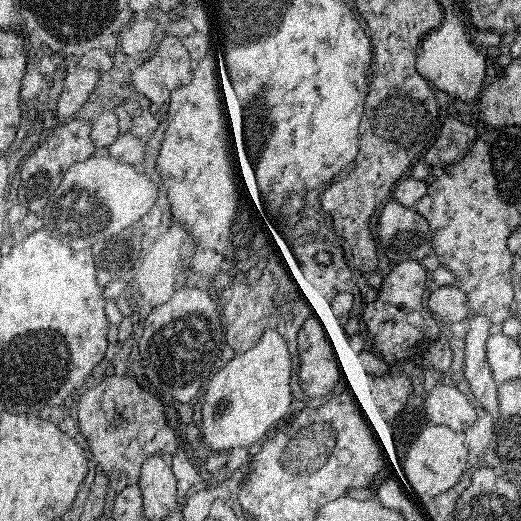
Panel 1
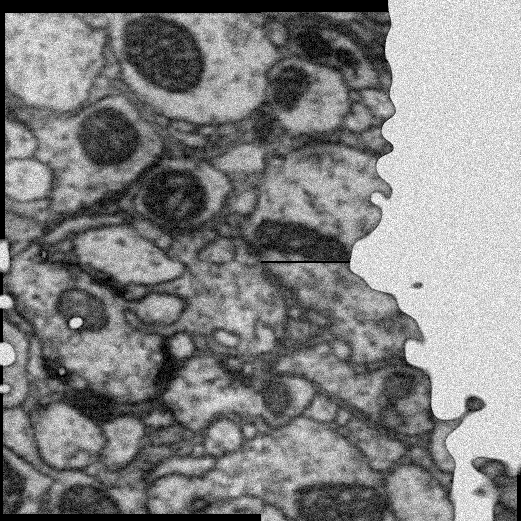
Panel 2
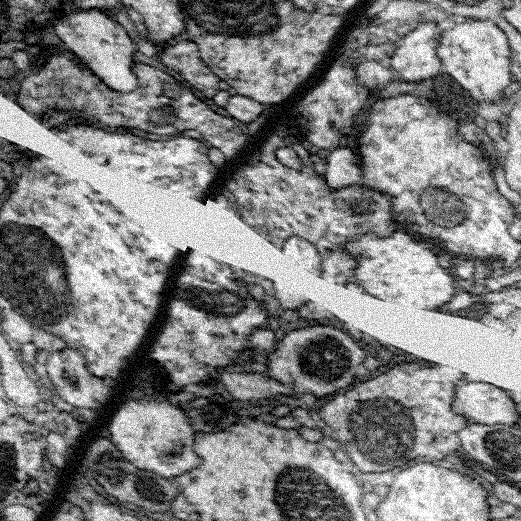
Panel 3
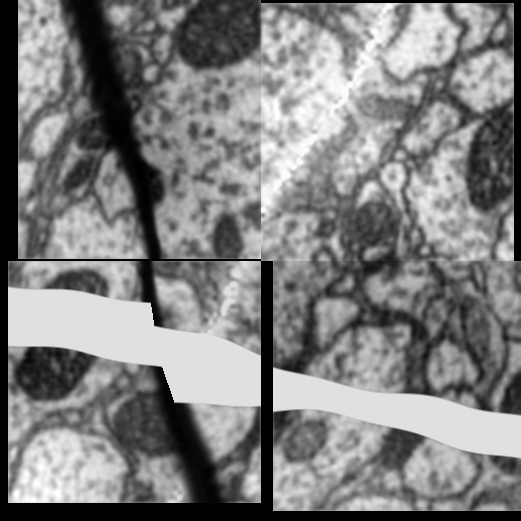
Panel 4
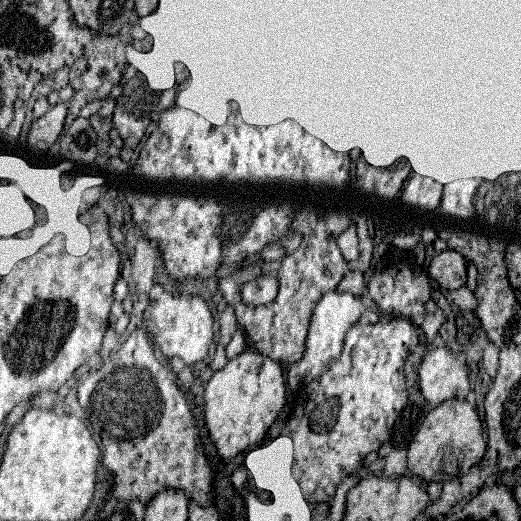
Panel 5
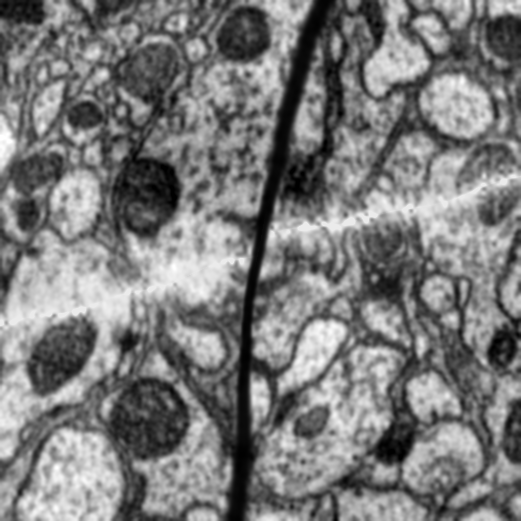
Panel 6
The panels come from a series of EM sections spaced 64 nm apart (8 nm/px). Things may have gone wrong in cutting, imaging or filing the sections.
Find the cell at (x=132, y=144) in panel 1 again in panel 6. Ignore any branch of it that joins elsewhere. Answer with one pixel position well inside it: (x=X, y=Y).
(x=93, y=155)

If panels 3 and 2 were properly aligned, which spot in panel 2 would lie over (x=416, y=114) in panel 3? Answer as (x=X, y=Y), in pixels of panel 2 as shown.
(x=118, y=387)

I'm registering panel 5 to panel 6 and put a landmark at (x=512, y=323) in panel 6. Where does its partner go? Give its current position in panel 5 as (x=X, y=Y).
(x=520, y=296)

